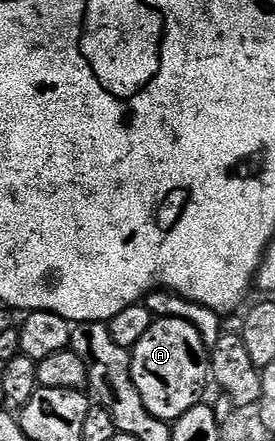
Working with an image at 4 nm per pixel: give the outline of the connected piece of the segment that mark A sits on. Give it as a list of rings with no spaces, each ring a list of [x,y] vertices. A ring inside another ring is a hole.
[[[155,317],[152,328],[144,332],[143,339],[133,347],[130,357],[133,383],[152,416],[173,422],[188,409],[203,403],[211,375],[209,351],[201,332],[188,319]]]

